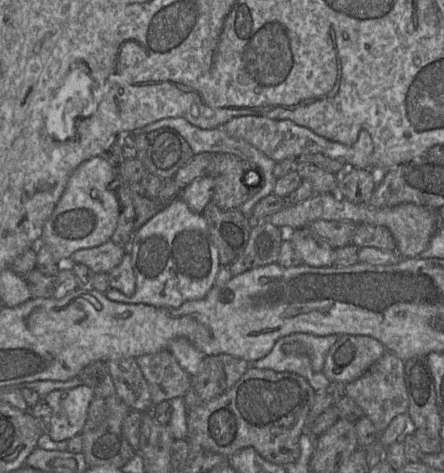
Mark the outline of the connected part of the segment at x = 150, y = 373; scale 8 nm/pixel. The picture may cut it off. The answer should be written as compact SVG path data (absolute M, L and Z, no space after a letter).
M164 349L154 354L142 355L137 357L136 361L149 384L154 406L162 401L185 396L190 387L192 376L180 366L171 351Z

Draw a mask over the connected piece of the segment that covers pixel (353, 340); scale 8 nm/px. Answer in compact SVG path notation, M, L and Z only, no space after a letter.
M341 335L328 350L322 372L330 382L347 384L361 377L385 351L385 346L370 336Z

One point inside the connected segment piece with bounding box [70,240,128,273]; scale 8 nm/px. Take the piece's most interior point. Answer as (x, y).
(102, 258)

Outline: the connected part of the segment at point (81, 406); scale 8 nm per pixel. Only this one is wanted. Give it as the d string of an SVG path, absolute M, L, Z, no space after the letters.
M86 385L72 389L53 390L44 397L52 409L48 435L54 441L69 440L81 433L87 420L88 408L95 393Z

